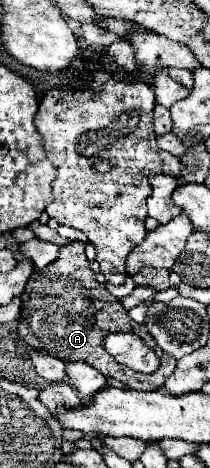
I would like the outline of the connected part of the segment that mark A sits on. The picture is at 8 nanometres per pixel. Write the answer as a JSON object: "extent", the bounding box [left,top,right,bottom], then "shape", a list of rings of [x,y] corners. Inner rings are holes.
{"extent":[16,241,176,391],"shape":[[[72,241],[60,247],[60,257],[44,269],[36,269],[26,283],[22,293],[22,315],[16,321],[20,337],[32,349],[46,349],[54,357],[66,361],[86,361],[88,365],[96,367],[102,375],[114,377],[116,381],[124,383],[132,389],[142,391],[156,391],[164,385],[168,375],[176,367],[176,359],[166,355],[160,347],[156,347],[156,355],[160,357],[160,369],[156,373],[144,375],[130,371],[122,365],[116,365],[108,353],[104,353],[104,337],[110,333],[136,333],[140,339],[148,341],[148,329],[144,325],[134,323],[126,309],[114,299],[94,277],[90,269],[90,261],[84,253],[84,243]]]}

